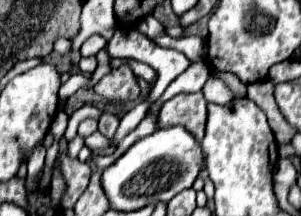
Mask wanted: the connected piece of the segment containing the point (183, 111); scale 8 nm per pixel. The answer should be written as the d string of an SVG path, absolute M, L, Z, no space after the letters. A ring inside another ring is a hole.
M202 92L196 94L178 94L172 100L166 100L158 114L158 126L184 126L198 142L204 136L206 124L206 100Z

